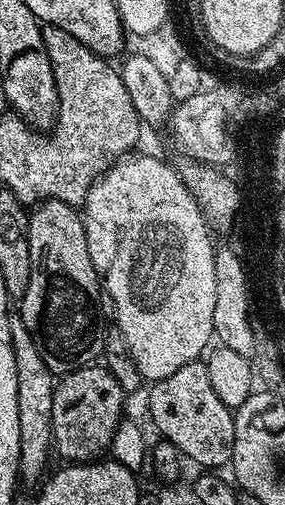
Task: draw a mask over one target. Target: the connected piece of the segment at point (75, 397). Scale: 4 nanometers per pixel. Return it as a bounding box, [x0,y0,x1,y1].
[52,363,125,463]

